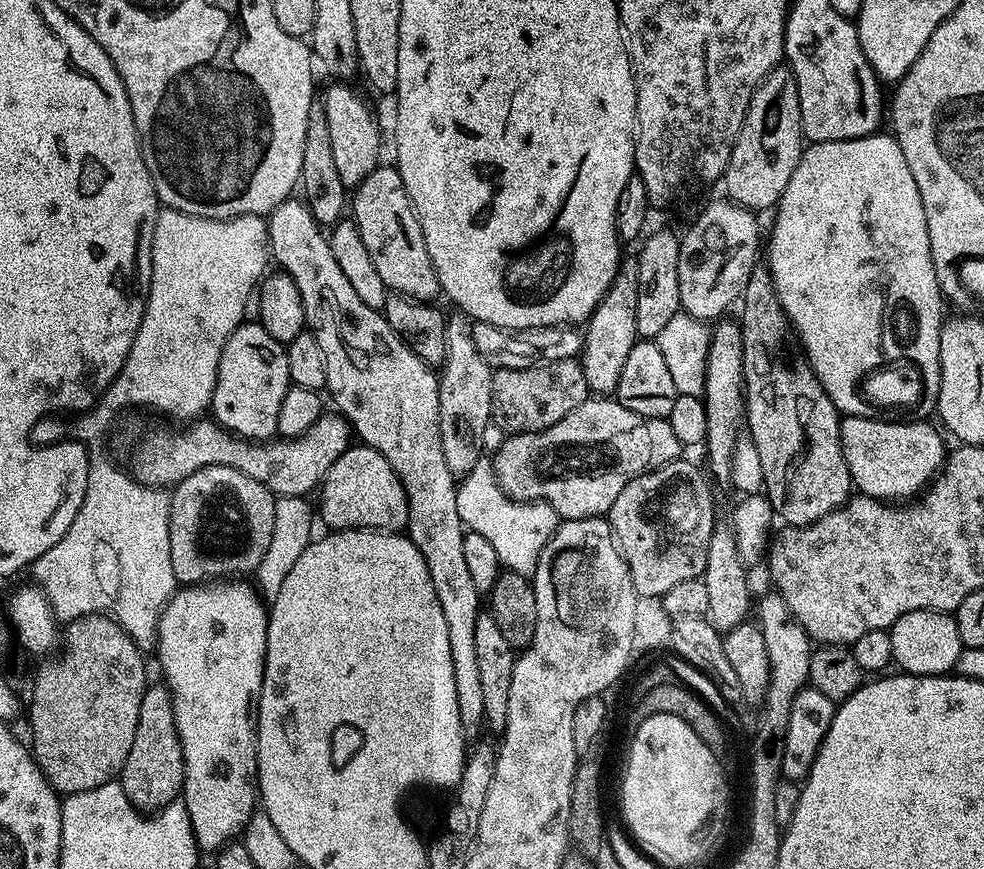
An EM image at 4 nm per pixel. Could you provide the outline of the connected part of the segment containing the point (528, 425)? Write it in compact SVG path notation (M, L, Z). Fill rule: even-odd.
M579 359L539 364L526 370L498 368L492 373L492 417L505 433L540 432L581 406L590 396L584 367Z

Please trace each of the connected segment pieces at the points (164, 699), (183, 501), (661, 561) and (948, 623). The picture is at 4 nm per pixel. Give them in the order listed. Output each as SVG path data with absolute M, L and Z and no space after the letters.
M149 685L143 694L138 729L135 730L134 743L123 764L118 784L127 803L144 814L160 811L183 791L184 754L174 720L172 694L165 685Z
M208 464L205 468L194 470L194 474L190 474L182 483L175 485L171 489L170 499L172 502L170 506L170 566L174 566L174 574L181 585L191 586L205 582L220 582L225 578L247 577L244 576L247 572L248 575L255 573L256 567L262 562L262 554L266 554L267 548L270 547L270 534L274 534L274 506L276 505L276 496L268 489L267 484L263 484L246 474L242 474L242 470L238 470L234 466Z
M684 459L669 460L668 464L634 478L625 486L615 499L612 508L606 513L612 534L616 538L624 561L628 564L634 590L640 598L662 598L666 590L670 590L670 586L678 586L678 582L703 577L706 570L706 554L710 546L712 529L716 527L718 517L712 506L712 492L708 489L709 481L705 473L703 471L700 473L690 461Z
M929 608L910 610L910 614L902 614L902 618L898 618L898 622L894 622L887 631L890 634L890 646L895 667L900 667L897 669L901 673L910 676L942 676L951 673L956 667L961 652L965 651L964 643L958 638L955 615L947 612L935 612Z

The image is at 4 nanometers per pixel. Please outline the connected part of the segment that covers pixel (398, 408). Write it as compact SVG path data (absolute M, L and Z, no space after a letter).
M289 198L283 200L267 217L267 221L268 247L271 259L275 263L277 260L280 263L277 265L279 265L284 273L290 278L294 278L294 286L298 286L298 294L302 294L302 310L304 311L304 319L307 327L318 338L318 346L322 346L322 354L326 354L326 374L328 375L326 388L327 391L332 391L332 400L336 403L335 411L348 421L358 440L360 436L359 443L361 445L378 450L378 454L382 454L382 458L386 458L386 462L390 462L394 474L398 474L398 478L406 490L406 498L408 499L408 526L406 535L409 540L414 542L414 546L418 546L422 558L426 558L426 566L430 570L430 582L434 582L434 594L438 594L438 602L442 602L442 614L446 614L446 634L450 634L450 662L454 662L454 690L458 693L458 718L460 719L460 725L464 727L465 737L479 737L481 735L480 727L483 729L486 721L484 719L484 707L482 706L482 681L480 672L478 671L476 647L474 646L474 625L478 622L480 615L482 615L482 608L480 608L482 594L478 590L474 590L474 582L470 579L470 574L466 567L466 558L463 557L462 542L464 541L466 529L463 522L458 518L458 510L462 506L462 500L459 500L461 497L458 495L458 480L457 477L452 475L450 467L446 466L446 462L443 460L442 434L439 433L440 381L437 373L424 363L421 356L414 354L411 348L396 335L395 330L391 328L387 320L384 319L383 315L377 309L366 306L366 302L362 302L362 298L358 298L358 294L354 294L354 286L350 286L350 281L346 279L346 274L342 274L342 269L338 267L338 262L334 259L334 250L328 244L328 236L325 233L320 233L323 232L321 225L316 223L316 219L310 214L307 203L303 199Z

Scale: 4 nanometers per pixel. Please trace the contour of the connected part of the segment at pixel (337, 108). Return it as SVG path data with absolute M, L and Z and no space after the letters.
M332 82L324 92L322 103L330 126L330 147L334 154L334 166L338 169L338 175L342 177L345 189L355 190L362 181L376 168L381 167L380 160L380 124L372 113L372 108L351 88L348 82Z

